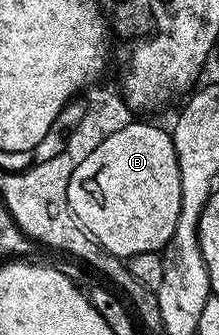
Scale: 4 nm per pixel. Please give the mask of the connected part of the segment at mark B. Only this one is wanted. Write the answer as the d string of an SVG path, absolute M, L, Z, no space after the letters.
M130 120L127 127L121 131L116 131L115 135L110 135L103 142L99 143L95 151L91 151L87 159L74 164L71 183L67 183L67 203L71 203L71 211L75 219L90 235L101 244L101 248L111 251L116 257L128 259L131 255L139 255L143 251L161 251L171 239L175 231L175 223L179 219L179 207L181 206L181 184L179 183L179 159L175 151L173 134L168 128L160 129L157 125L148 125L145 121Z

